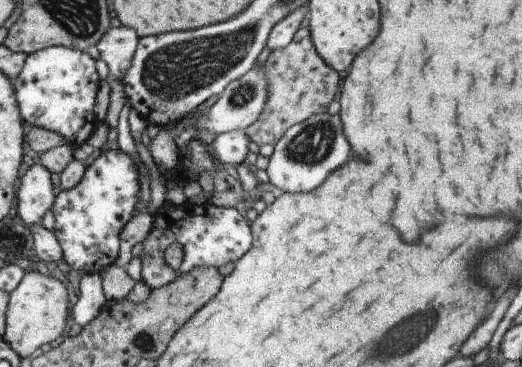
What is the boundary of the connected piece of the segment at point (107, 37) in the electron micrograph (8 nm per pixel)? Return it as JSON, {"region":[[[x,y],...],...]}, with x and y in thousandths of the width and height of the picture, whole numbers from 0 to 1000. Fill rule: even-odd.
{"region":[[[224,71],[224,76],[209,76],[186,114],[193,161],[209,180],[209,202],[228,223],[234,223],[239,196],[251,180],[264,125],[262,109],[266,104],[255,76]]]}

